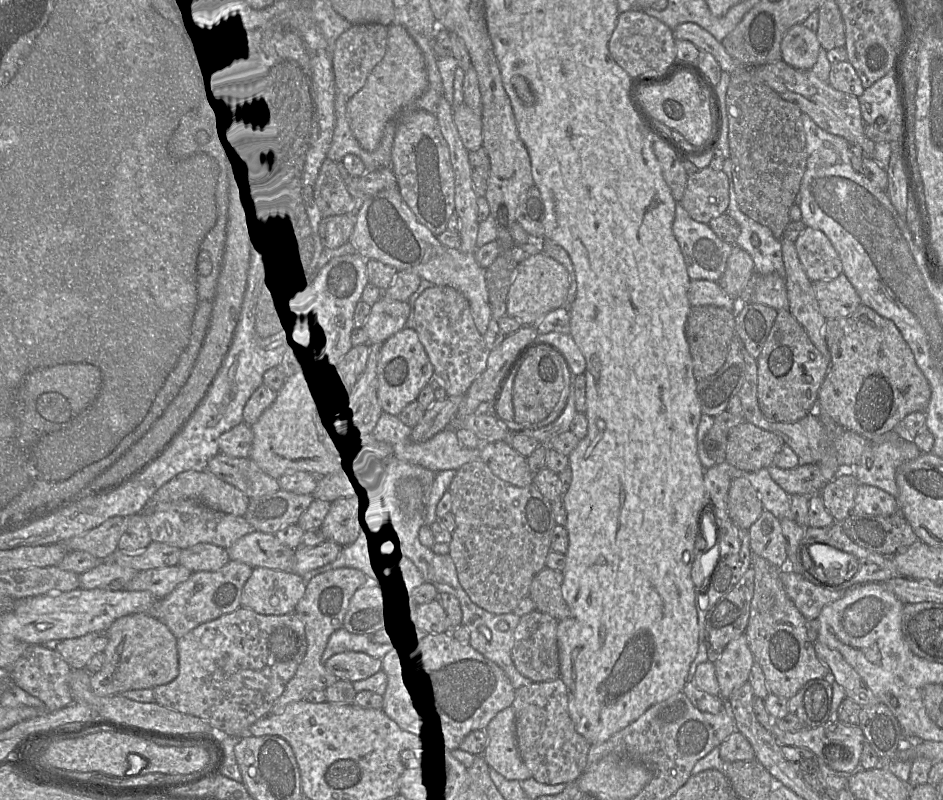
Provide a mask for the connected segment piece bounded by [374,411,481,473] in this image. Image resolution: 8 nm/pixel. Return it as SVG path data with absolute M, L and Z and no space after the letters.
M384 411L374 429L375 438L379 443L391 445L394 456L398 460L422 466L435 473L444 470L458 471L466 463L481 460L481 448L469 449L464 447L457 438L456 429L447 428L436 434L430 440L422 443L413 442L410 437L411 432L412 428L401 422L397 416Z

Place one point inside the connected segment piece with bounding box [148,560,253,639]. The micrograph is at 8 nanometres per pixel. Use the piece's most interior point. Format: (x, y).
(204, 596)

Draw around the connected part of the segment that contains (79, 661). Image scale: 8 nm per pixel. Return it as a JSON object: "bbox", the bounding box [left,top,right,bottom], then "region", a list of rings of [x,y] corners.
{"bbox":[52,632,107,670],"region":[[[93,632],[79,638],[62,640],[52,647],[73,670],[82,670],[94,655],[104,651],[107,643],[106,632]]]}

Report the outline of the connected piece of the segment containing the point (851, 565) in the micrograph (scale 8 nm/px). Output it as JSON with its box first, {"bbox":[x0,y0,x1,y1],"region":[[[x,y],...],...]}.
{"bbox":[801,543,858,586],"region":[[[822,543],[803,547],[801,561],[806,571],[827,586],[839,586],[858,571],[853,554]]]}

